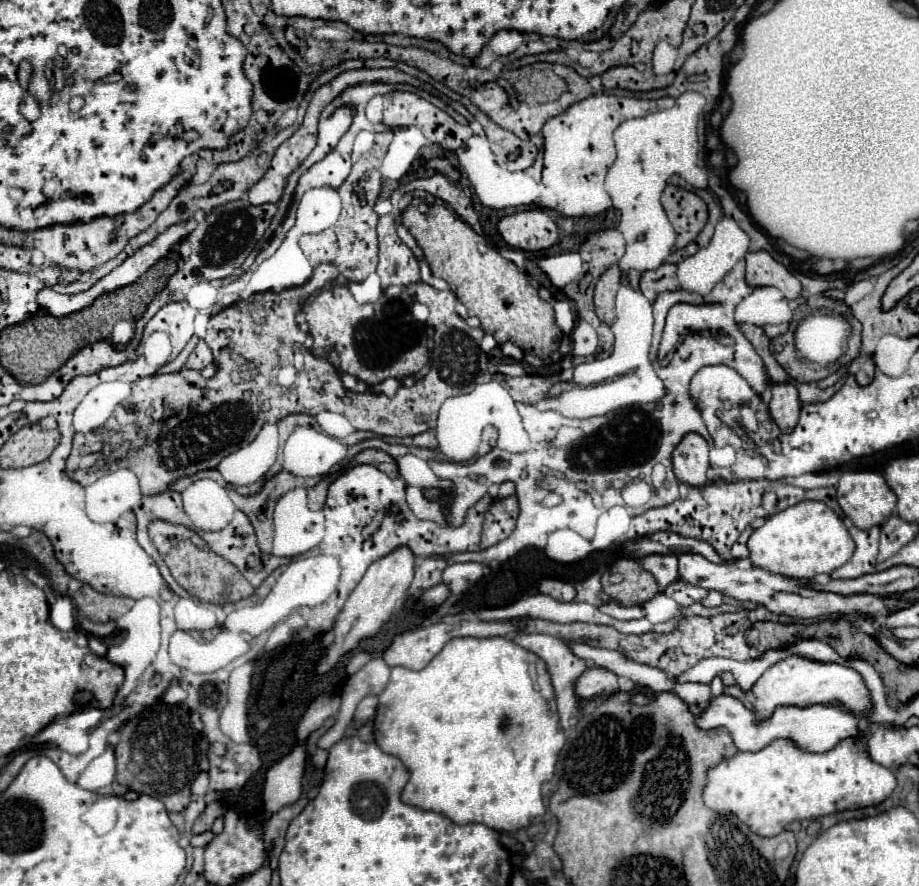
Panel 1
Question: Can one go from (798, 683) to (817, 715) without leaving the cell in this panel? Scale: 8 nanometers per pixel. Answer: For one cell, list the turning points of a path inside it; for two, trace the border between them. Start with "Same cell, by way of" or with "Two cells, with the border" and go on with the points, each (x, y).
Two cells, with the border (753, 710), (755, 723), (769, 720), (774, 715), (776, 708), (779, 707), (809, 708), (815, 705), (833, 706), (842, 712), (859, 716), (863, 721)

